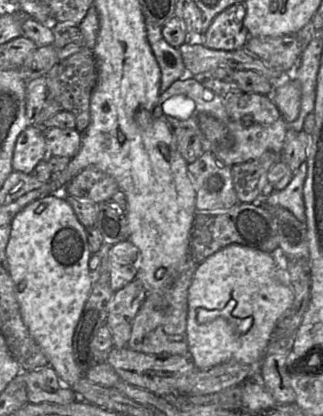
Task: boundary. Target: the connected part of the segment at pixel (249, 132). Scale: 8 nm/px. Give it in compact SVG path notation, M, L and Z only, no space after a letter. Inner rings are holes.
M190 75L173 82L160 94L153 115L164 117L172 130L176 126L198 130L204 151L212 152L218 161L228 166L257 159L268 151L282 153L288 131L287 123L271 96L255 93L220 96L205 88L198 77ZM178 95L191 99L195 103L194 111L186 120L165 115L162 107L166 100Z

